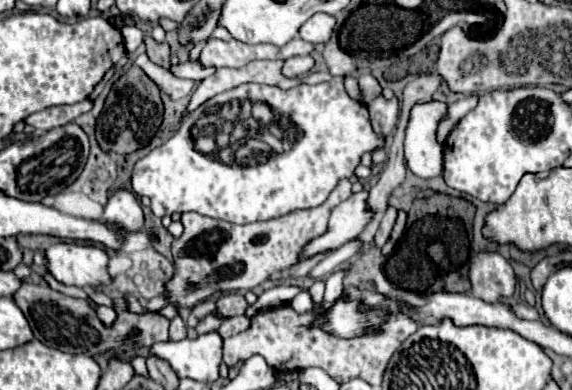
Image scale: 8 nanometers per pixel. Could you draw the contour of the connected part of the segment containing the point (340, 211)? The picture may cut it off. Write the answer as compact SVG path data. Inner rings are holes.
M362 190L362 192L352 194L342 204L338 204L332 210L328 232L322 234L318 240L312 240L302 250L302 258L308 258L322 250L336 250L348 240L356 238L372 218L372 212L366 208L366 198L368 198L368 192Z

